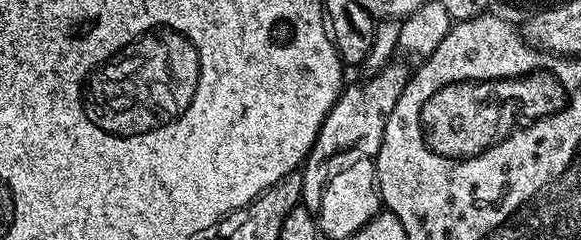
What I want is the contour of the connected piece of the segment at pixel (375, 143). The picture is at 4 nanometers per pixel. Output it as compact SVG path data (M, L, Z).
M395 60L384 66L382 70L378 70L377 73L364 77L364 82L355 82L352 86L350 83L344 85L343 89L340 90L339 99L336 100L331 111L325 116L325 120L317 132L317 140L301 167L303 176L301 180L301 192L303 193L301 204L305 208L309 208L312 212L317 212L321 208L322 193L333 173L331 161L334 158L339 158L342 154L347 154L346 156L374 156L378 154L381 140L385 136L385 124L389 124L389 116L393 112L397 100L401 100L401 92L405 92L408 77L409 70L406 70L399 63L399 60Z

